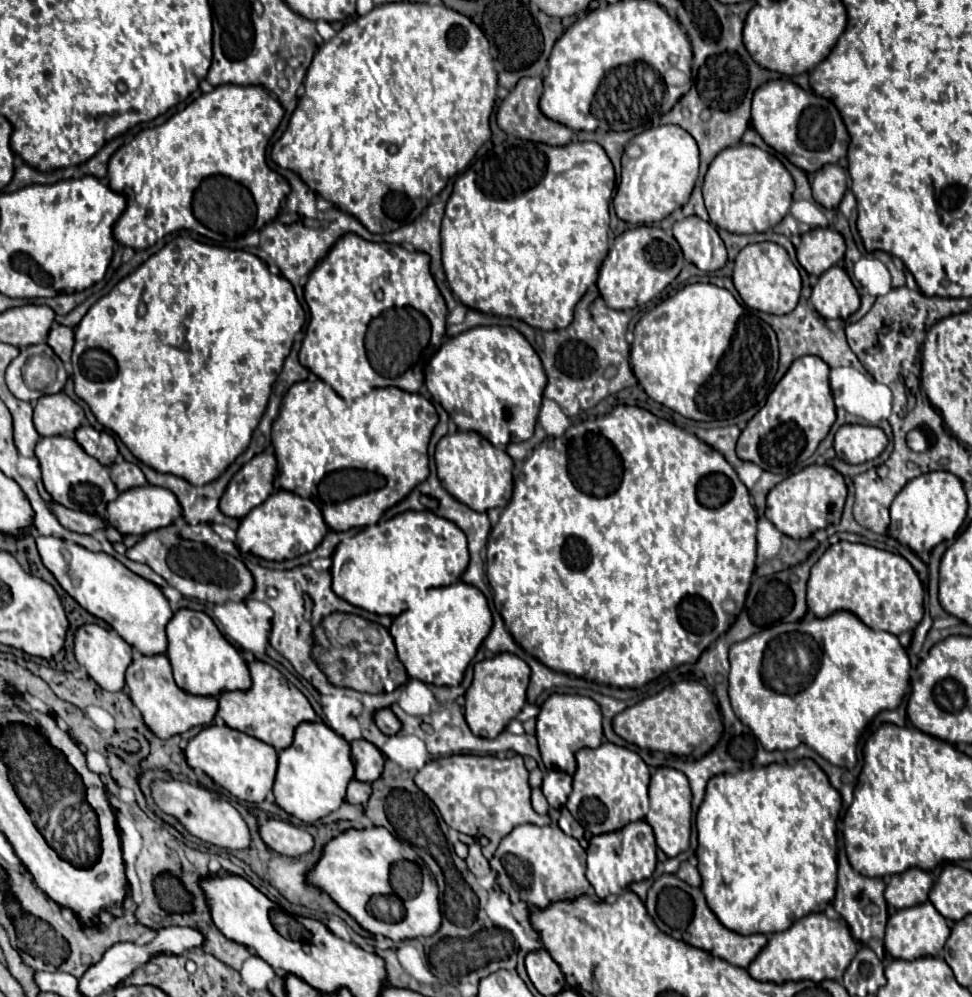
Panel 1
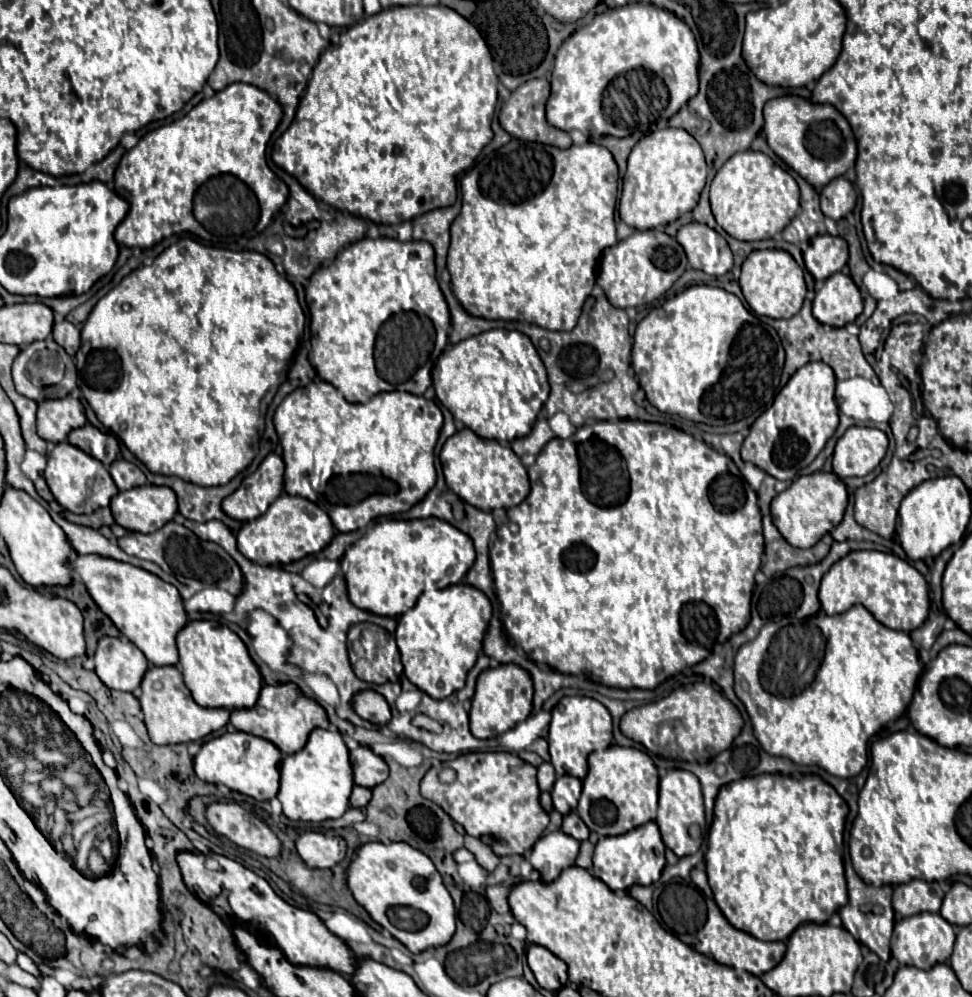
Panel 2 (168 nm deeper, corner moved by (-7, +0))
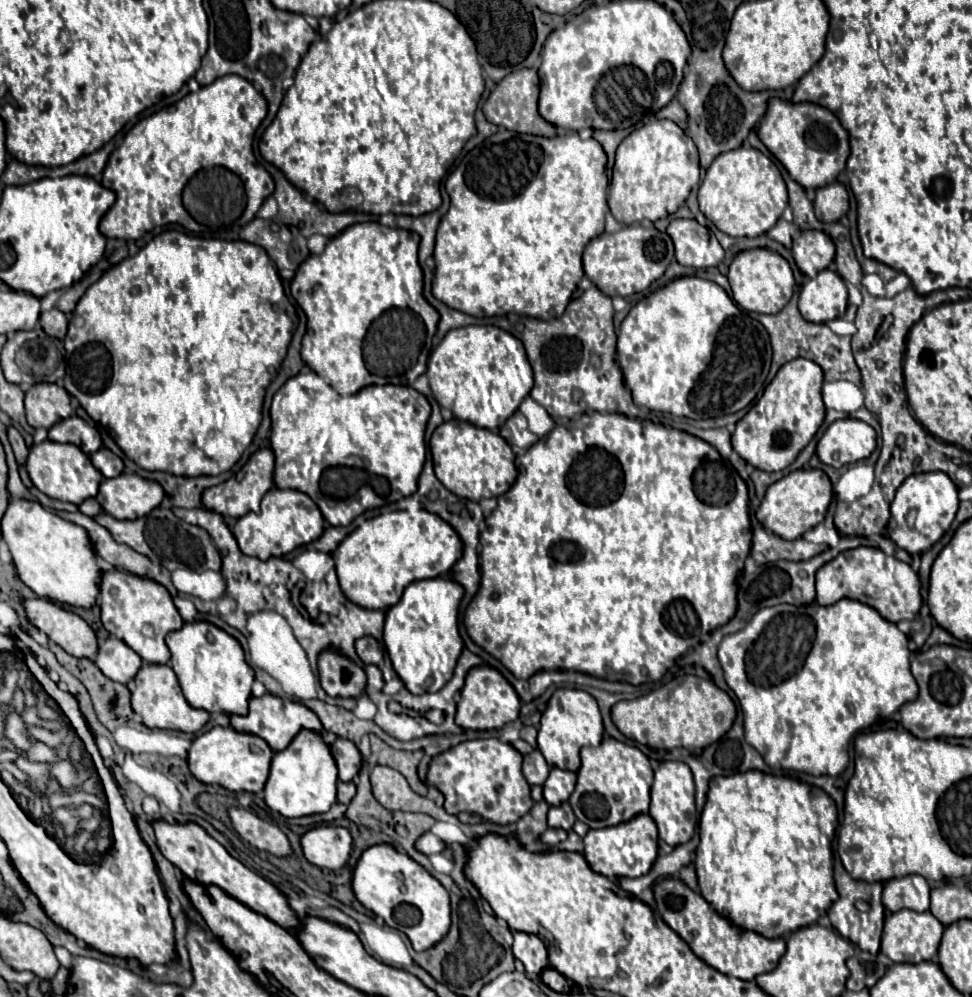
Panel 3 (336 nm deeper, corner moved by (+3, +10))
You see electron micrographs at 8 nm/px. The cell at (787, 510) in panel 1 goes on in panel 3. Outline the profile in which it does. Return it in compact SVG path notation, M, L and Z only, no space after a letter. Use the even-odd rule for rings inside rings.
M802 468L802 470L794 470L788 476L780 478L766 490L764 500L760 508L756 510L756 518L764 524L764 528L774 532L776 536L784 540L796 540L806 530L814 528L816 524L824 520L830 500L832 500L830 478L818 468Z

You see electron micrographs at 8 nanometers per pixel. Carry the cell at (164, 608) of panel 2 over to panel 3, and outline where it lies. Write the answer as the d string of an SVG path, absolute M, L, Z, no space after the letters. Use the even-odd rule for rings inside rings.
M102 572L98 604L104 628L114 638L126 642L142 660L150 664L166 664L170 660L164 636L182 628L184 620L180 618L170 592L162 584L156 584L156 580L144 580L144 576L132 576L130 572Z

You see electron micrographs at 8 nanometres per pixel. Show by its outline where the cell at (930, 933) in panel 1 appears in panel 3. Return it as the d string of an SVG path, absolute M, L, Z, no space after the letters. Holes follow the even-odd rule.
M900 910L894 914L888 914L884 922L884 932L882 932L882 952L892 960L892 962L924 962L932 960L938 952L940 940L942 940L944 926L932 916L932 912L914 912L914 910Z

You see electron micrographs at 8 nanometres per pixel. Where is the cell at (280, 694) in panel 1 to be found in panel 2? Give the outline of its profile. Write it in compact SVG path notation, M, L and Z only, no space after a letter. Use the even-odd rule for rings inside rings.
M282 684L282 686L264 686L254 708L232 710L230 724L240 732L270 740L284 754L294 754L304 748L314 728L328 728L330 722L320 704L306 698L294 684Z

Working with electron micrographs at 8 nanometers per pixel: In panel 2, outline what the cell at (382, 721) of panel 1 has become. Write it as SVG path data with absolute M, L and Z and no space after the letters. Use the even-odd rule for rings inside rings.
M376 690L356 692L354 698L352 698L352 708L360 718L364 718L364 720L368 720L372 724L382 724L384 726L392 716L388 702Z

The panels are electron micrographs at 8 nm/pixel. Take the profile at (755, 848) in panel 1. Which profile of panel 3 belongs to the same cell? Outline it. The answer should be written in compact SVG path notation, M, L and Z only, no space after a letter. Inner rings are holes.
M742 772L742 774L732 774L732 776L716 776L710 782L710 790L706 794L706 804L704 804L698 828L700 828L700 844L696 850L694 866L698 874L700 892L716 908L716 912L732 920L732 924L746 928L746 930L754 930L762 934L764 938L780 938L786 932L794 932L802 926L814 924L838 898L838 892L834 888L832 848L830 848L834 830L836 830L836 804L822 788L804 784L790 776L774 776L774 774L764 774L764 772Z

